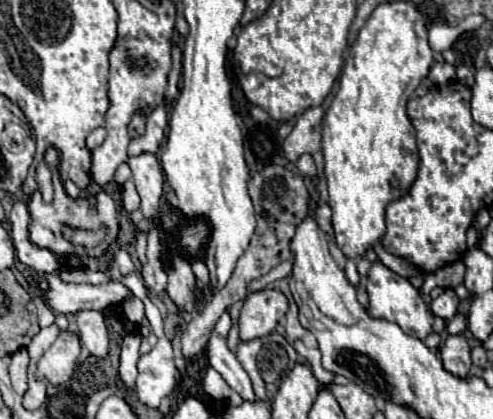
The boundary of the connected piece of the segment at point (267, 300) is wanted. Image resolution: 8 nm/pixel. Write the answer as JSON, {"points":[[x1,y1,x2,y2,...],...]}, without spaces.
{"points":[[266,288,250,294,240,310,240,320,238,320,240,340,248,342,272,334,278,320,286,314,286,310,288,310,288,300,282,292]]}

